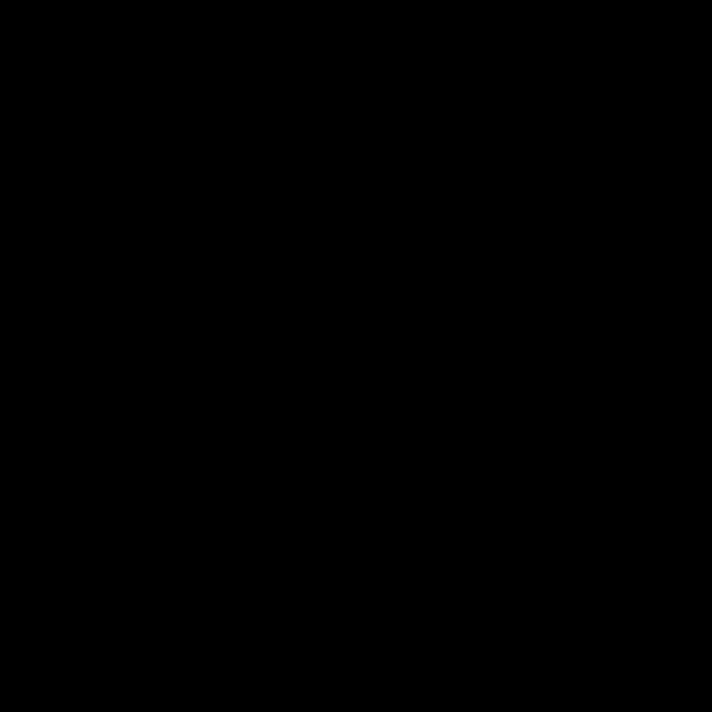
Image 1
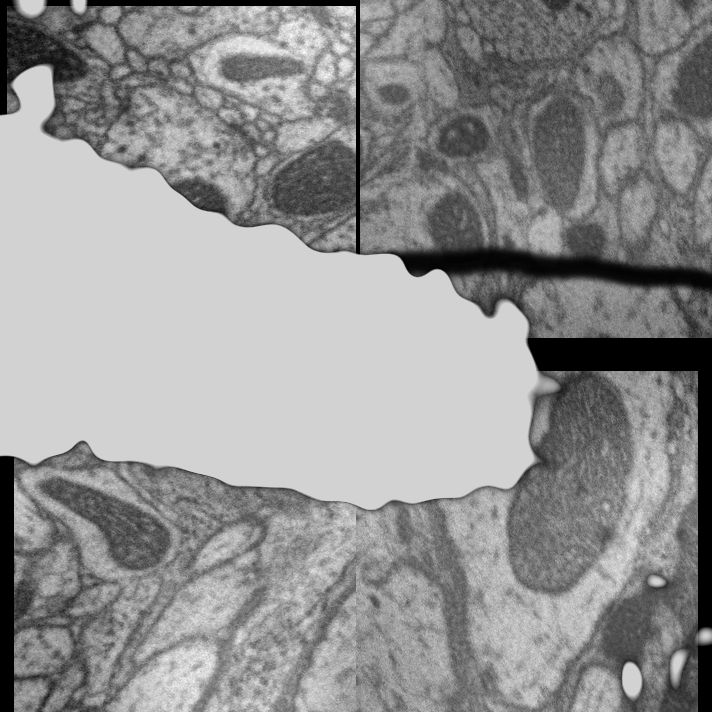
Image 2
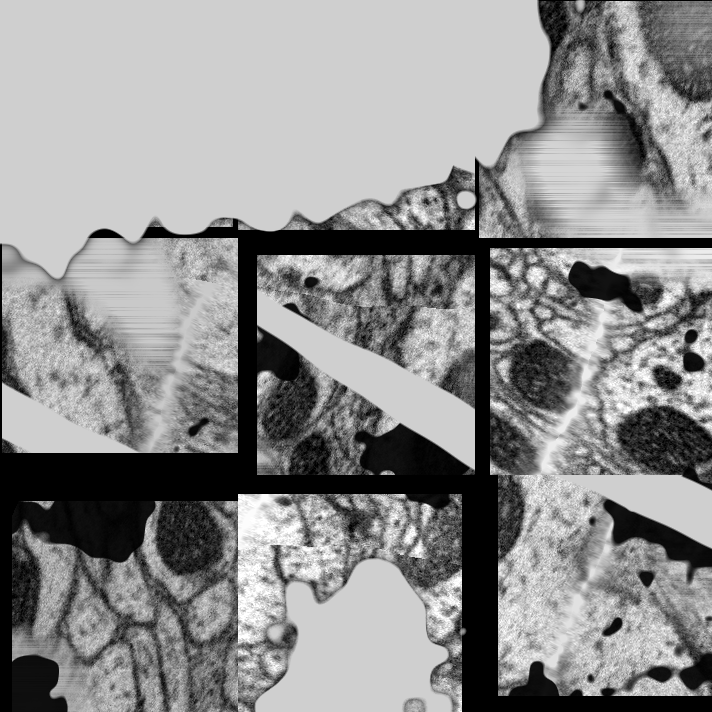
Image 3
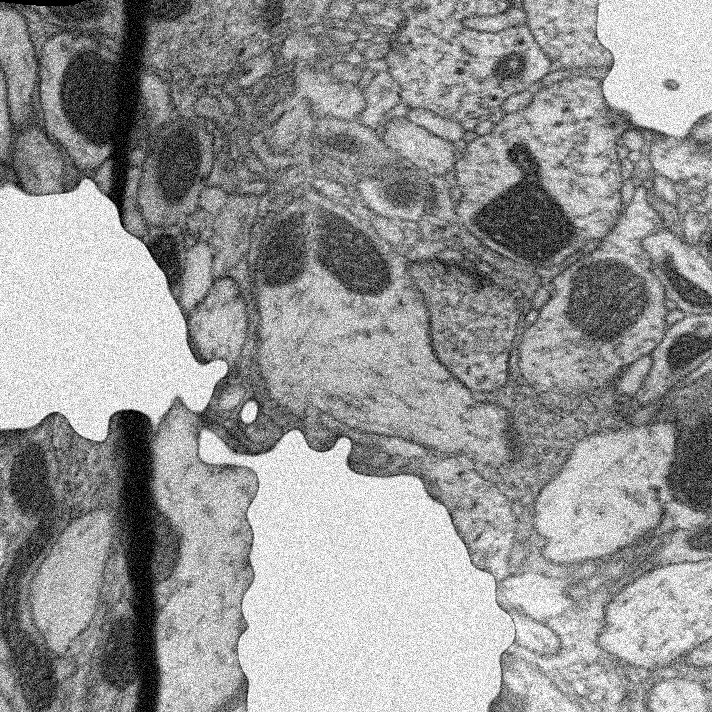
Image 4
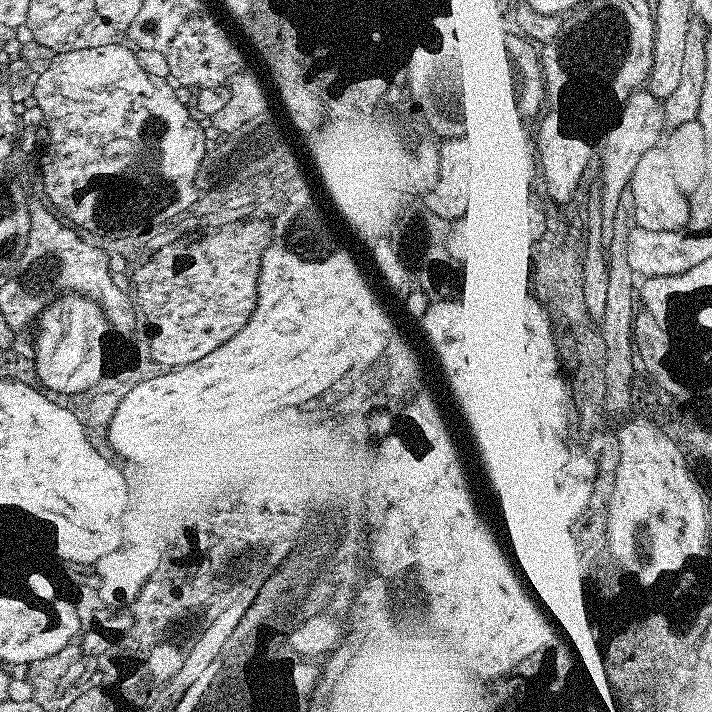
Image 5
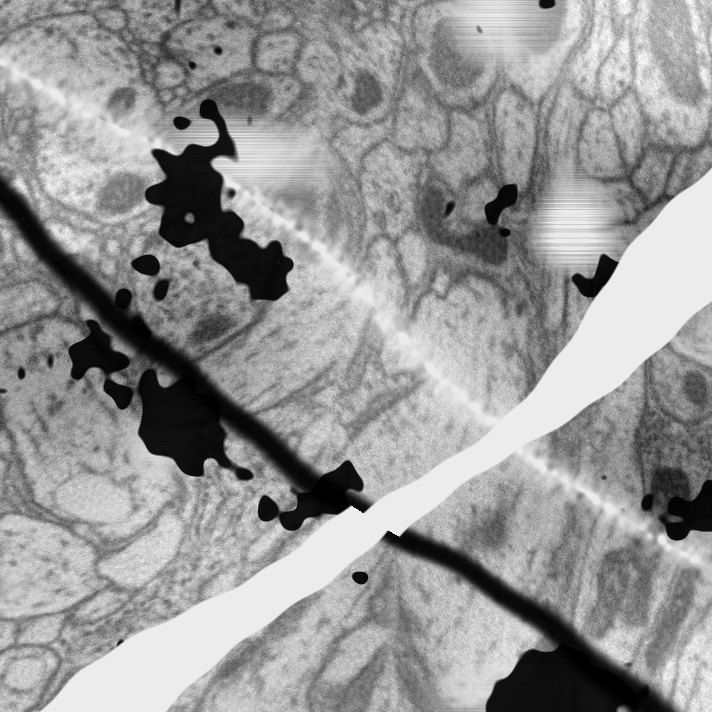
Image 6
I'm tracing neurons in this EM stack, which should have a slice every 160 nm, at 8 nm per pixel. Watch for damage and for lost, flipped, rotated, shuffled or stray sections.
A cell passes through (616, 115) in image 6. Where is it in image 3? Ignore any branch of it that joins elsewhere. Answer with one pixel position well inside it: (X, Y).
(87, 625)

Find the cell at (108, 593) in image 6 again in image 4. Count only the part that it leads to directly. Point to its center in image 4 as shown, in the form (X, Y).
(531, 634)

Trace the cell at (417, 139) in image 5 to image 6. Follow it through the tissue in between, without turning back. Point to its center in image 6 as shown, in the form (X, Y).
(422, 122)

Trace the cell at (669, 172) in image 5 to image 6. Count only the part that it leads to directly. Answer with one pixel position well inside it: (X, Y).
(601, 154)

